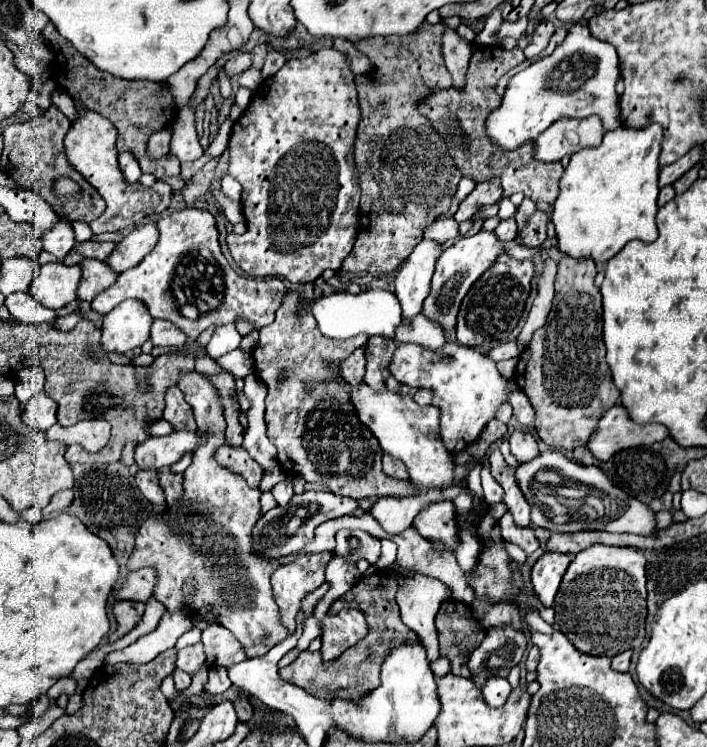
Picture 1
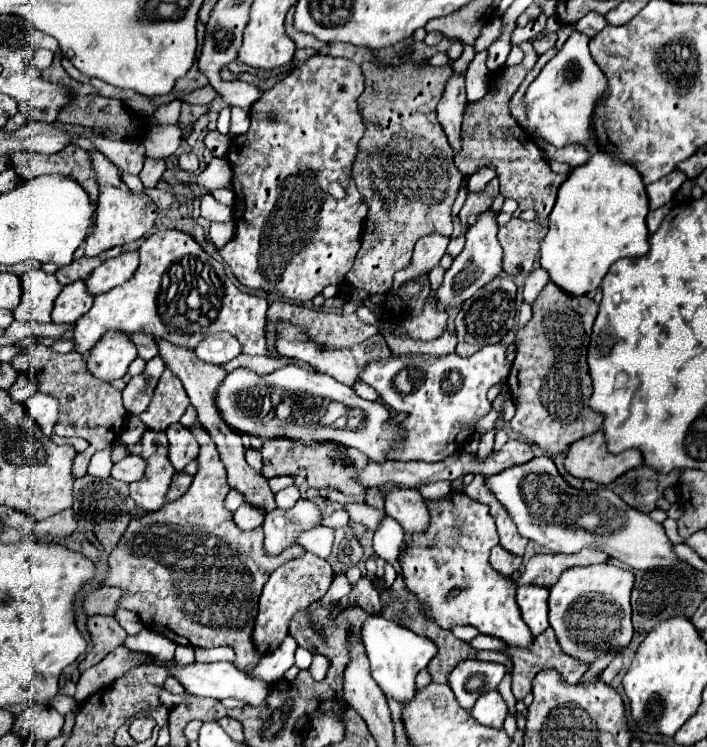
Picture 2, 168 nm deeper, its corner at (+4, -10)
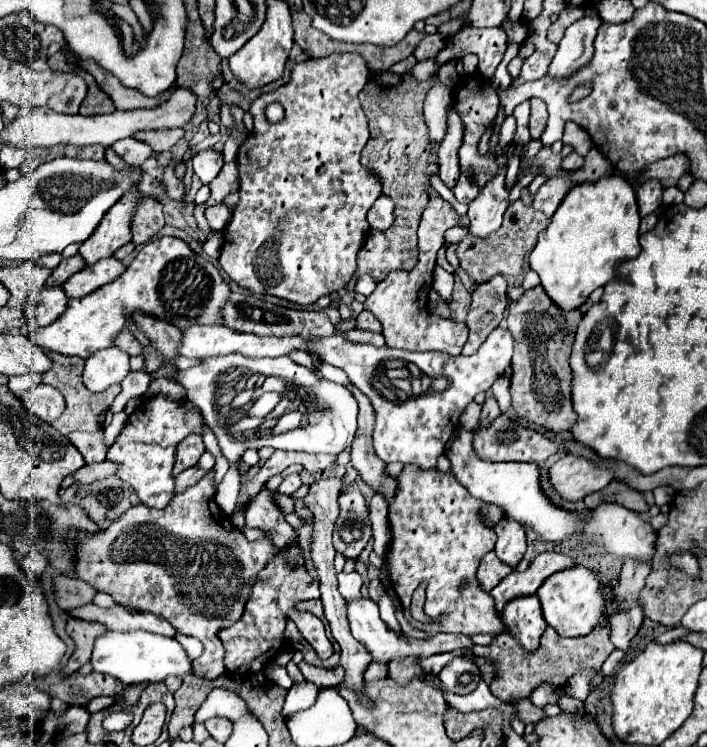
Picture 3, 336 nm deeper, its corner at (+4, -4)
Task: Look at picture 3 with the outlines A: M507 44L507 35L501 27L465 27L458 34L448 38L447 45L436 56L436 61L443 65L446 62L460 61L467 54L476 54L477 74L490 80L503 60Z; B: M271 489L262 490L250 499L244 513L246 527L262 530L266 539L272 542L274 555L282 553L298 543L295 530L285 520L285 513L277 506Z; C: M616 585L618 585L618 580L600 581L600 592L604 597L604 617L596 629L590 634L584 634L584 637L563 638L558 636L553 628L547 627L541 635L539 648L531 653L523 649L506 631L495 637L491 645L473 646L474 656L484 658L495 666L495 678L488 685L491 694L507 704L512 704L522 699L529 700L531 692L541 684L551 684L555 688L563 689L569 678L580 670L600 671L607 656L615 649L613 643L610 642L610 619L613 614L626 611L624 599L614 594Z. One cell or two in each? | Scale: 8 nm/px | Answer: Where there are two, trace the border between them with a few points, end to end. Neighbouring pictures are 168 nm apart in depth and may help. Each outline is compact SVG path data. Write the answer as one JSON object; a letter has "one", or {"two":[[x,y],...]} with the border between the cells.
{"A":"one","B":"one","C":"one"}

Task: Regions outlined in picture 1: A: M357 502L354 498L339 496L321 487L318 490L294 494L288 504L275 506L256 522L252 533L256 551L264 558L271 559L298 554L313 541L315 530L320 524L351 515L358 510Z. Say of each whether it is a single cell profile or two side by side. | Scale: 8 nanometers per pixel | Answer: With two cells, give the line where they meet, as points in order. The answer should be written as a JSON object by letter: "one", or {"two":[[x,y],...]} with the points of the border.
{"A":"one"}

